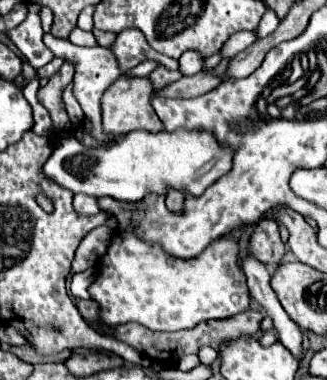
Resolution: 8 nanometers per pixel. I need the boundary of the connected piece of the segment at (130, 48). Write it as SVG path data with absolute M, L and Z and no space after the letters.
M123 29L123 33L117 35L117 39L109 49L113 51L117 65L123 73L127 73L131 65L139 65L141 61L147 61L147 59L153 59L169 70L176 70L179 66L177 60L155 53L155 49L147 45L145 37L137 29Z

